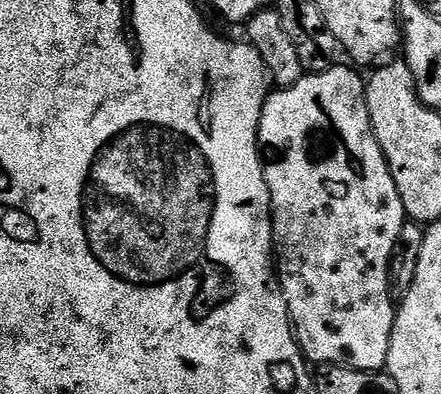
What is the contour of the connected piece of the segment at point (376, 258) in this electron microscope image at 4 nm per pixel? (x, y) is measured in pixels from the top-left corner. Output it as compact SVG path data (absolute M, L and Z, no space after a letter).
M330 66L325 72L315 72L301 77L301 81L290 88L274 91L266 100L261 111L261 125L257 131L257 143L265 165L265 181L269 191L269 207L273 210L273 246L275 249L275 271L285 291L289 303L289 319L297 334L297 345L310 365L340 366L354 368L360 372L379 372L385 368L389 353L389 343L393 333L395 300L389 293L391 289L391 265L393 251L401 238L401 231L407 222L399 190L395 190L395 178L391 178L389 164L385 161L379 142L373 137L373 123L369 121L369 111L365 101L366 81L356 67L337 68Z

